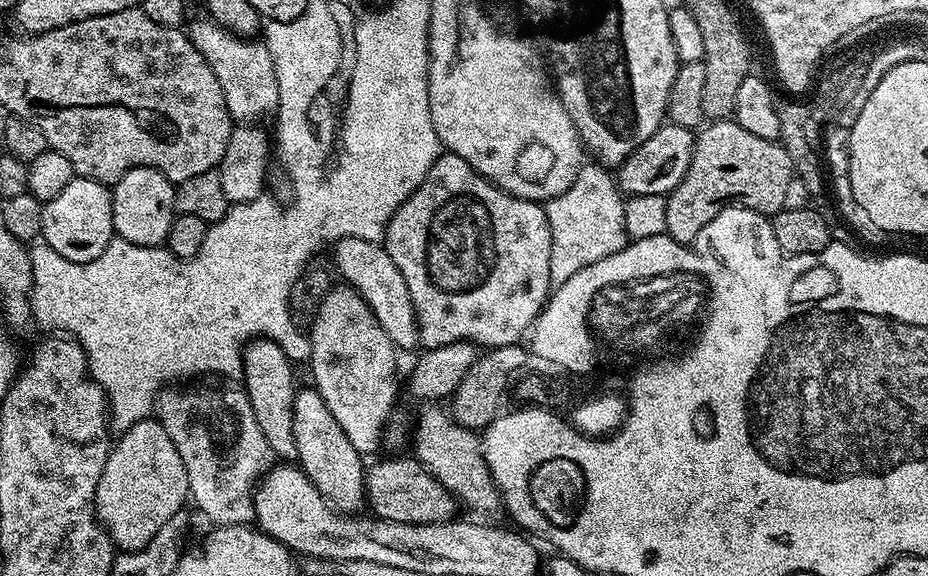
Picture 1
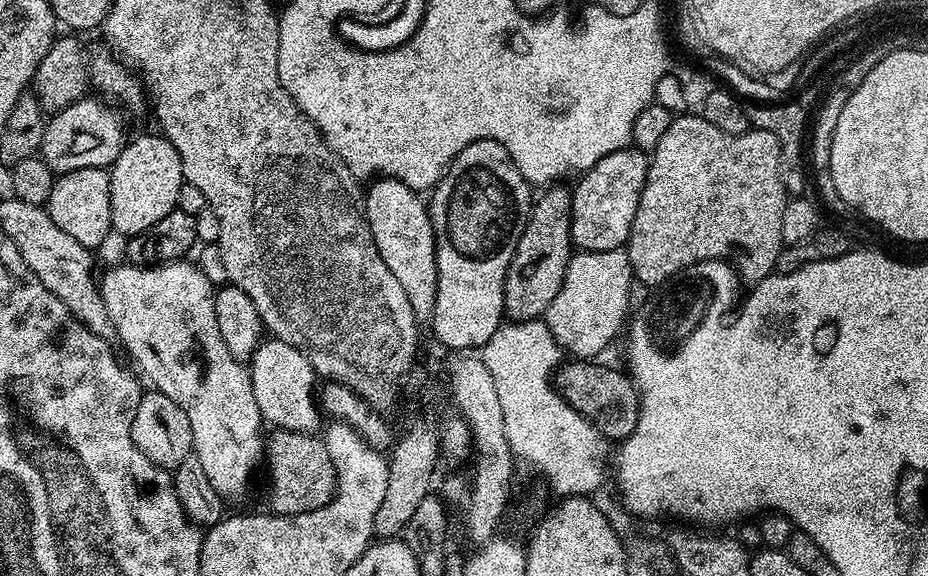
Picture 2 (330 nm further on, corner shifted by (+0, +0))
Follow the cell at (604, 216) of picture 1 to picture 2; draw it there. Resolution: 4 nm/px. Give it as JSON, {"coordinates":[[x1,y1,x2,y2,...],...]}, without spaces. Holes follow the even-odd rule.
{"coordinates":[[623,247,605,252,577,251,568,261,562,290,558,290,542,319,565,353,572,352,568,354,576,358,599,357,596,355,619,334,624,324,632,284,630,258]]}

